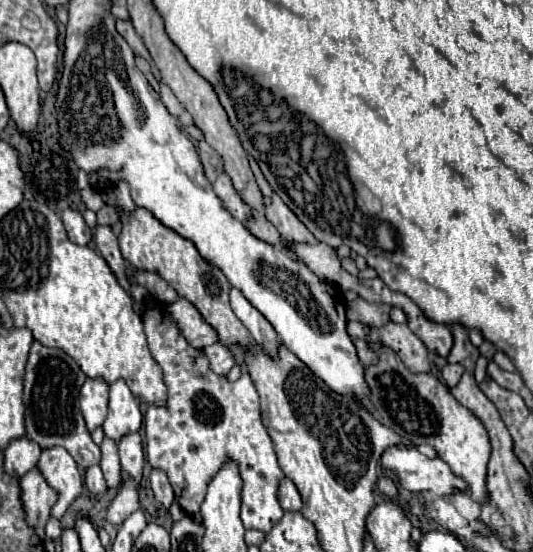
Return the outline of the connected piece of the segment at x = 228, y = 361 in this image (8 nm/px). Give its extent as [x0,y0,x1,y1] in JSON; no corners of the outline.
[203,343,235,375]

